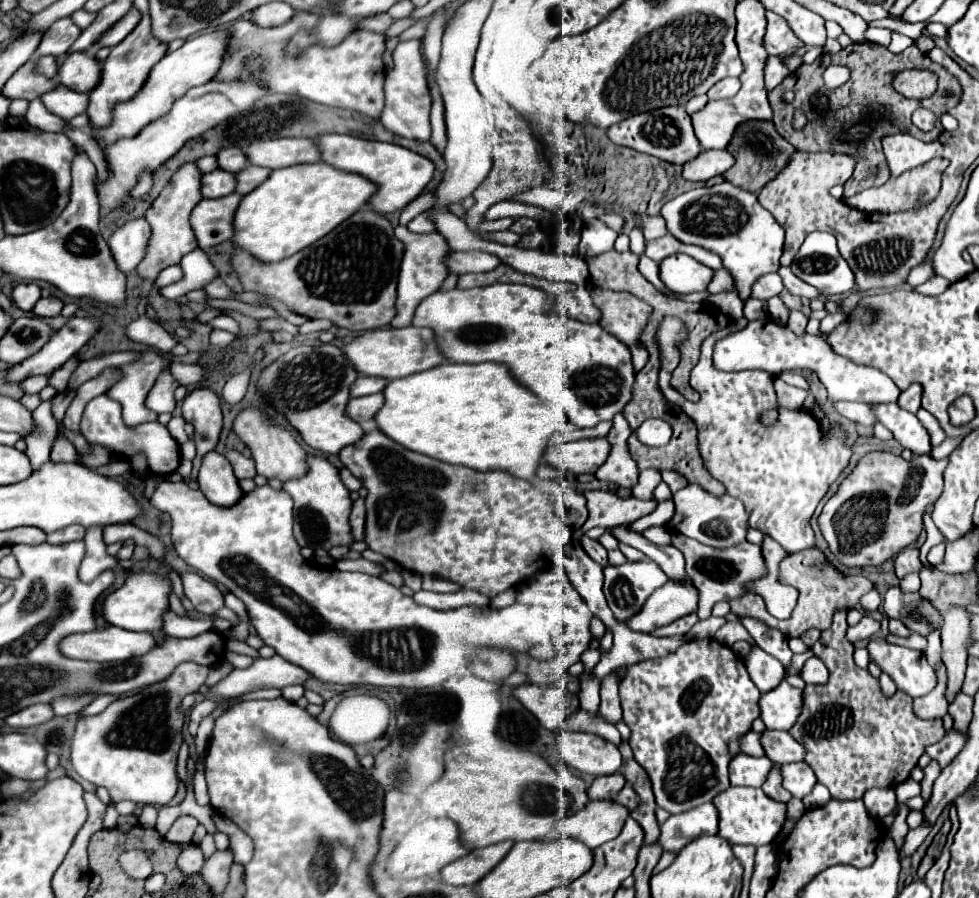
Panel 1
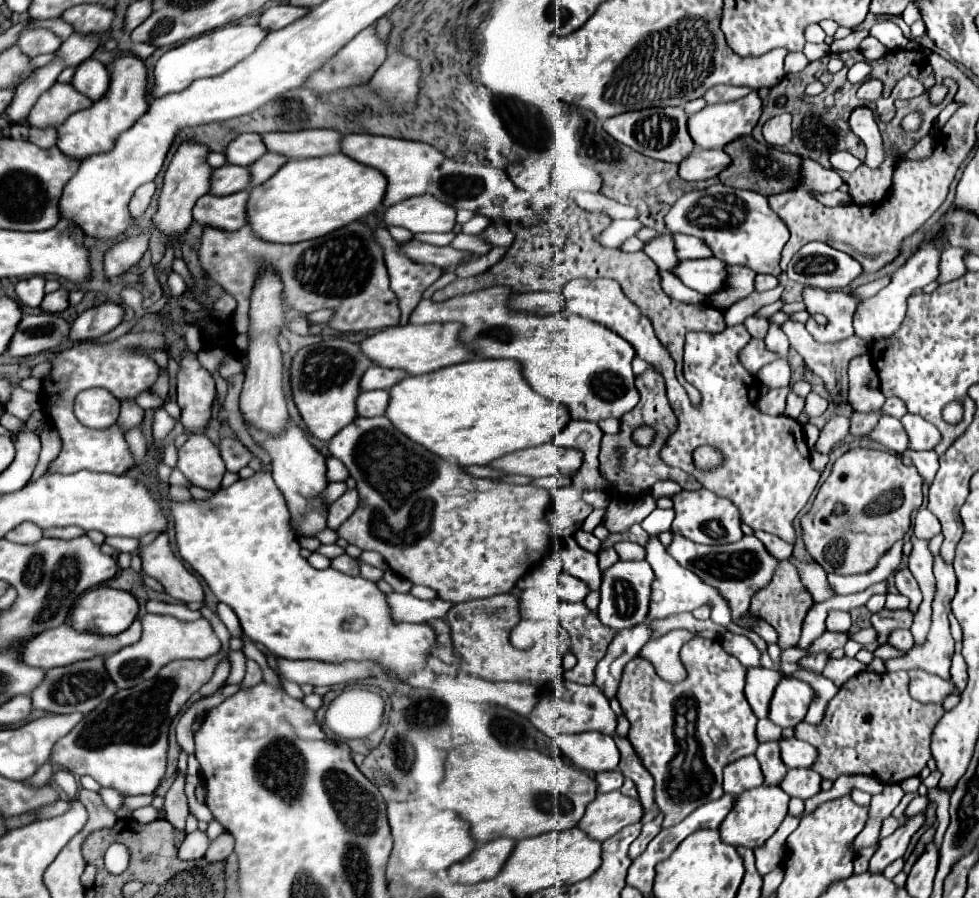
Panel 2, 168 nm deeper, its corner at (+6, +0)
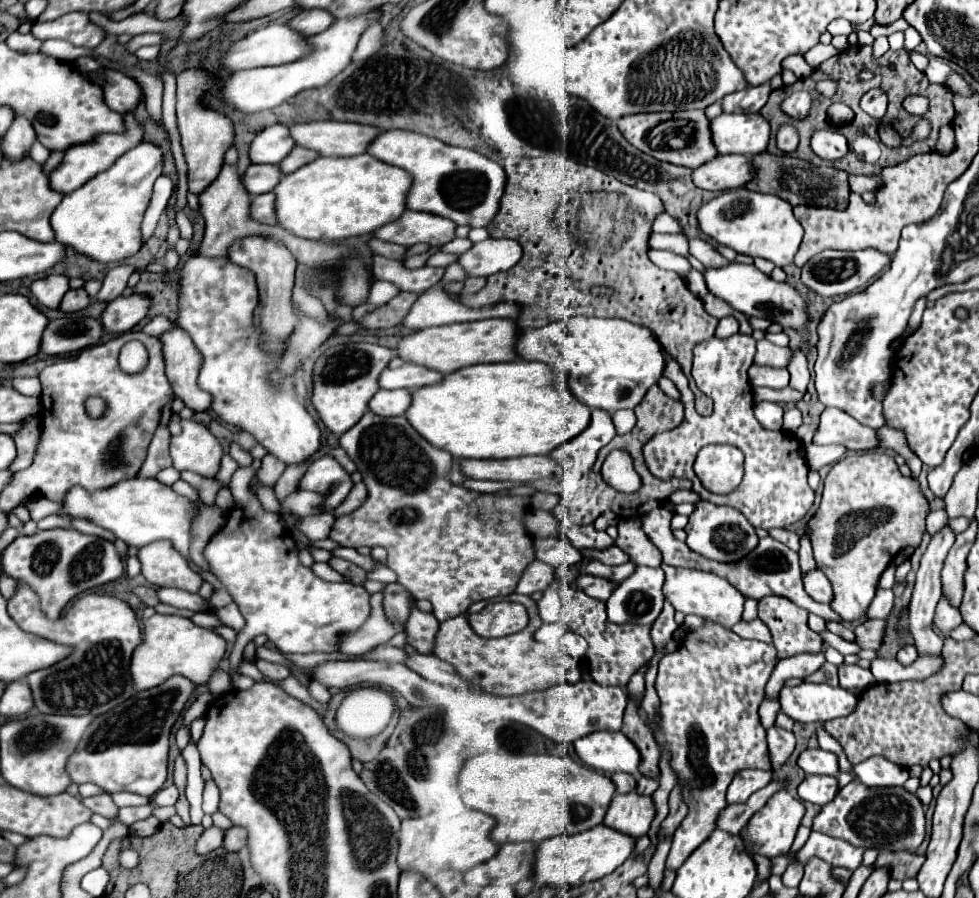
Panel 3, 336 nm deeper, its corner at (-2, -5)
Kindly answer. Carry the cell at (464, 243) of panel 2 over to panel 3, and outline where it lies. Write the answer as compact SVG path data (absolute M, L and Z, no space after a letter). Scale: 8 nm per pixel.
M436 251L430 259L428 259L428 265L432 267L448 267L450 263L458 261L458 255L454 253L444 253L444 251Z

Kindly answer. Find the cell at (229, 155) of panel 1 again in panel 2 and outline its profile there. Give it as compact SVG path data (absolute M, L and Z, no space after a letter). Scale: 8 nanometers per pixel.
M254 132L240 134L234 142L230 142L226 150L228 162L238 164L238 166L250 166L264 154L266 154L266 146L262 144L262 136Z

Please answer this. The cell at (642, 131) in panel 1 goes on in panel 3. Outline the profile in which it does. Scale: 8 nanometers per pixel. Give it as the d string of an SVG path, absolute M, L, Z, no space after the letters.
M686 111L686 113L638 113L618 119L618 129L630 145L642 153L666 161L672 165L682 165L696 169L698 165L714 159L718 151L710 141L710 121L704 111Z

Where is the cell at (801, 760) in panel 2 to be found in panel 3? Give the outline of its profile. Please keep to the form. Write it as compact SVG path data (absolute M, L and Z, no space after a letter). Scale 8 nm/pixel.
M806 749L800 753L798 757L798 767L806 773L806 775L838 775L838 759L834 753L830 751L822 751L822 749Z

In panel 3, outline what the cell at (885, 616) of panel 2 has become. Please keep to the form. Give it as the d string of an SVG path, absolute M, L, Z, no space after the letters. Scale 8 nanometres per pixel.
M868 619L866 623L858 625L854 629L854 633L856 633L856 643L862 649L880 649L882 647L882 637L886 633L886 621Z

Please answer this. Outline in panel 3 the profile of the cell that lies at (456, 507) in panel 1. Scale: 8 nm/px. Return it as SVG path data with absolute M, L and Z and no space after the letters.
M368 411L340 437L340 447L362 473L368 499L354 513L334 521L330 539L342 547L355 549L384 547L388 551L388 567L398 575L398 583L416 599L428 599L434 605L438 621L464 615L476 601L514 593L524 569L536 559L532 537L524 527L524 511L530 507L530 497L476 493L454 485L448 479L452 465L450 453L432 447L404 417L378 417Z

